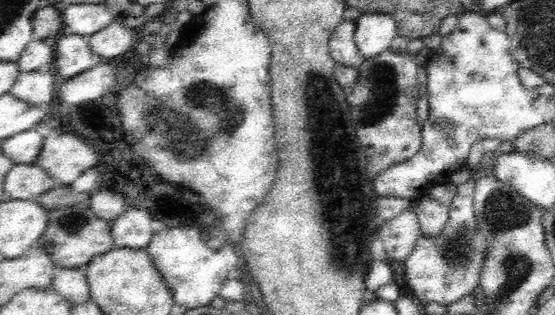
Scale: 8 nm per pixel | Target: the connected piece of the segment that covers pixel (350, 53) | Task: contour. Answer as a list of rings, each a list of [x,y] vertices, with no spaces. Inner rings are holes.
[[[342,20],[340,25],[332,32],[329,39],[330,55],[334,63],[350,67],[360,67],[365,60],[358,51],[355,35],[356,21]]]

